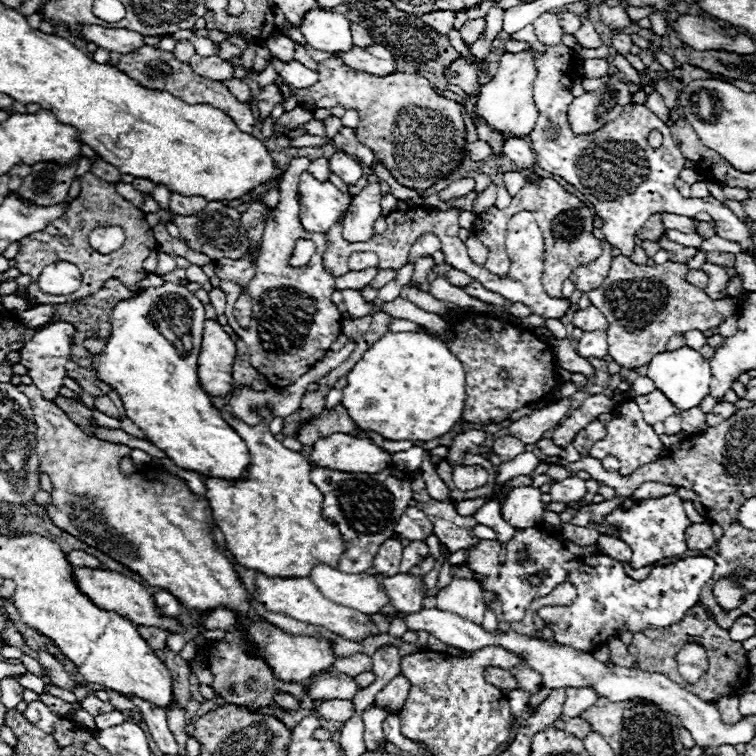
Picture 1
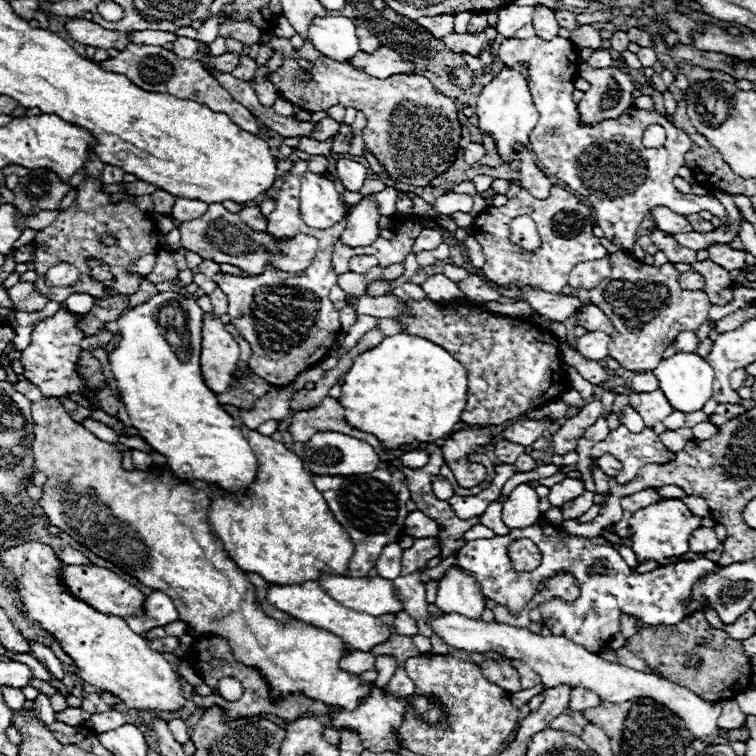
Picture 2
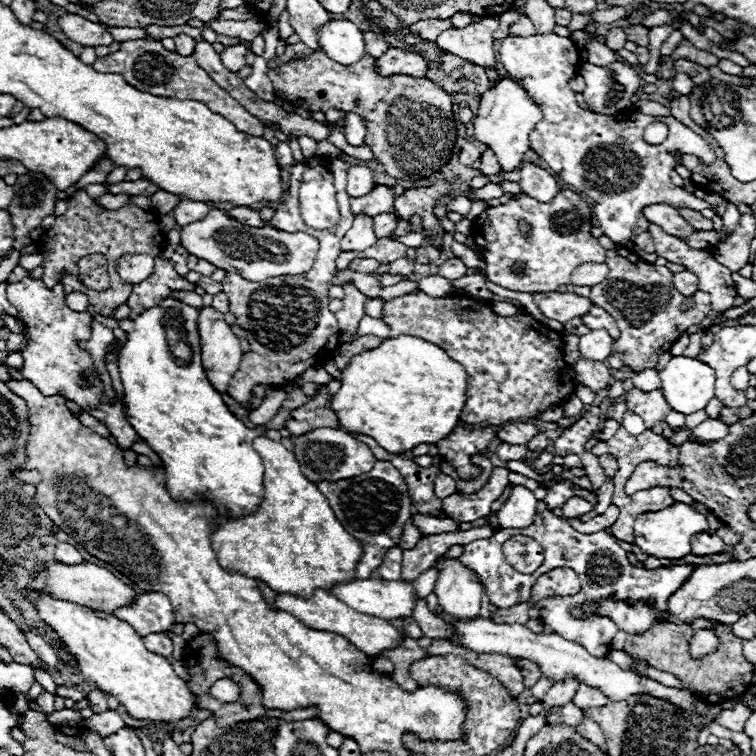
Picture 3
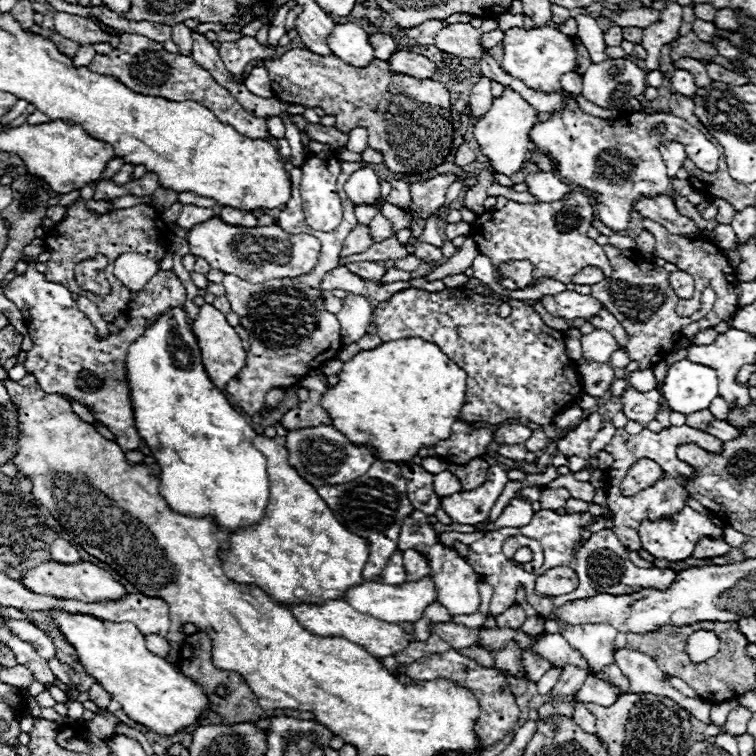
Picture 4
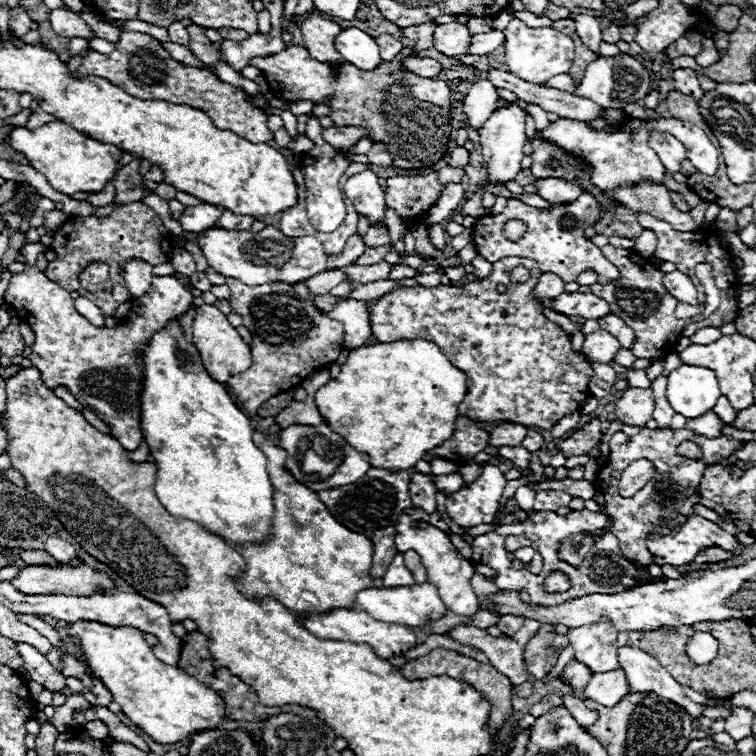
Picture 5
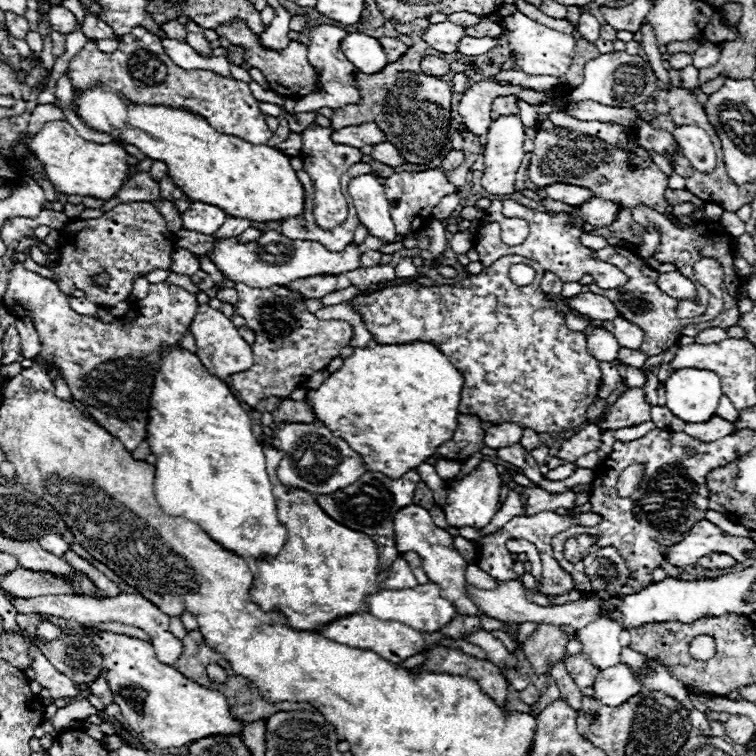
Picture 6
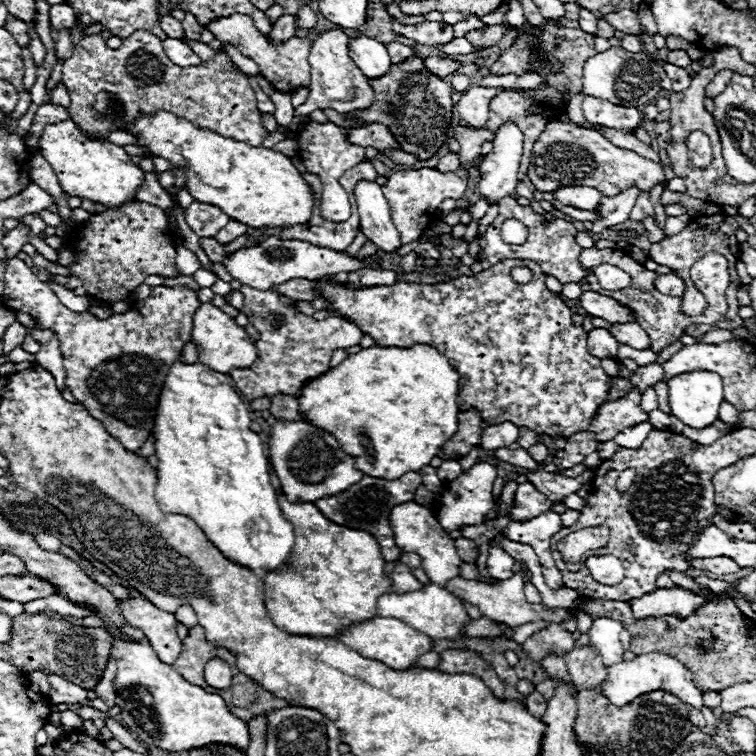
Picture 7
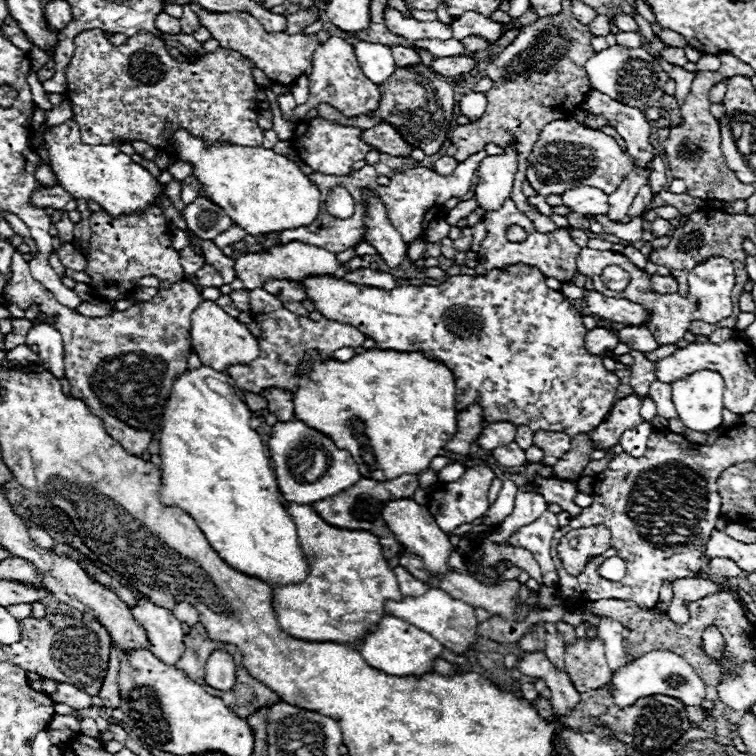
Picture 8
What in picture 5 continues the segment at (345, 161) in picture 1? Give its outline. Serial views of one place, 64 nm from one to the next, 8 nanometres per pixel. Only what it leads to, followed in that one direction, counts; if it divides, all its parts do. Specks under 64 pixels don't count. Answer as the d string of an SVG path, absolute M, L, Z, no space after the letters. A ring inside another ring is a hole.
M364 170L344 184L344 196L350 198L356 212L366 216L370 224L386 226L386 200L382 186L378 184L378 176L372 170Z

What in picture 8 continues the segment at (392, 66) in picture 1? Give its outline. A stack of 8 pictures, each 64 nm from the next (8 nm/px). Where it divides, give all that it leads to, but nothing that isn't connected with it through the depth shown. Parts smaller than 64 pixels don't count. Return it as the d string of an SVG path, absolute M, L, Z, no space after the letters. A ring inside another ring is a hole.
M448 56L448 58L436 58L432 62L432 70L436 70L436 74L442 74L446 78L464 76L464 74L472 72L476 66L478 66L478 62L468 56Z

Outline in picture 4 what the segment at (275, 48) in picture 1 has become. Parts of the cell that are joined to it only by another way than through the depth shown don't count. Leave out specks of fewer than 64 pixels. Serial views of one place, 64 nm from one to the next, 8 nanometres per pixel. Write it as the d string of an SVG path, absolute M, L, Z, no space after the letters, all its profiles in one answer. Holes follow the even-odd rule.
M304 48L284 52L276 60L260 60L272 80L276 98L308 108L324 108L326 114L336 116L338 130L352 130L364 126L370 134L370 146L384 154L384 164L392 172L420 174L436 168L452 150L452 118L450 92L442 90L436 80L420 80L408 74L396 74L390 68L378 68L378 60L366 68L354 68L340 62L336 56L318 56ZM306 88L306 90L304 90ZM386 100L386 108L382 106ZM424 110L440 112L424 112Z

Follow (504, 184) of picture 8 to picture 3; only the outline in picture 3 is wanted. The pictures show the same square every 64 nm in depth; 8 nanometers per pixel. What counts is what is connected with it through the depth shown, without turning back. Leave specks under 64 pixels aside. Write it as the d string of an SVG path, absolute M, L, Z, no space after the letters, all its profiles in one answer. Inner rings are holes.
M506 76L498 82L498 86L490 88L482 96L474 120L474 136L494 152L502 172L512 172L522 166L524 154L530 150L528 134L542 118L542 110L530 100L526 90L520 84L516 84L512 76Z

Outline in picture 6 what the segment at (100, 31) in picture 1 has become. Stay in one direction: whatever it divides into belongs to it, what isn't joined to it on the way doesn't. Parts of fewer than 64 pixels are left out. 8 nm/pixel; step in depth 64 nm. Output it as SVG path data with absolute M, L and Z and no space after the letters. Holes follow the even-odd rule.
M52 6L48 12L48 22L50 28L60 34L68 34L76 28L76 16L64 6Z

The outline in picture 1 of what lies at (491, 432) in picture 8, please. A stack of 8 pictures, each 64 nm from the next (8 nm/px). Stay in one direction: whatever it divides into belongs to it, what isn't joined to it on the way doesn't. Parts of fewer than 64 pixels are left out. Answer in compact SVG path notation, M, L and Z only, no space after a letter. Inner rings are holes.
M560 398L556 404L534 410L534 414L524 416L508 426L508 434L518 438L524 444L534 444L542 438L542 434L554 428L570 410L570 398Z

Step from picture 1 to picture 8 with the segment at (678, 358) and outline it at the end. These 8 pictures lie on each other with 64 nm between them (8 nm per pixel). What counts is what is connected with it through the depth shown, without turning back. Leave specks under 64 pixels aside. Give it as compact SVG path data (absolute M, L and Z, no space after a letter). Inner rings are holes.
M698 370L672 382L672 402L680 422L696 432L710 432L722 426L724 378L714 370Z

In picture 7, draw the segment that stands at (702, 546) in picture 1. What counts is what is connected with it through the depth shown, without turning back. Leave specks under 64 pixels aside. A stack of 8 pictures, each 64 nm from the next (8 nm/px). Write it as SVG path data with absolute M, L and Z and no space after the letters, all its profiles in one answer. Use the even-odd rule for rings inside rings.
M724 556L704 558L702 564L712 574L734 574L740 570L740 566L736 566L736 562L732 562L732 558L724 558Z

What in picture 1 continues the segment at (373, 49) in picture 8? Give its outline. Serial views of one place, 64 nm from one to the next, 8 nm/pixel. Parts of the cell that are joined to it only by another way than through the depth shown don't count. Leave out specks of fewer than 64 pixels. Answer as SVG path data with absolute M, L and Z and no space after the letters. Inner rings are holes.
M310 10L300 26L300 32L306 36L306 44L330 54L352 50L354 46L350 20L328 10Z

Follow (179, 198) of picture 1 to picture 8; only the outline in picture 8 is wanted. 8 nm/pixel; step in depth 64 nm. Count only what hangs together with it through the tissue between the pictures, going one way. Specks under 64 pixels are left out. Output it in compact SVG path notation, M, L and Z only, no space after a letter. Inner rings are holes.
M202 196L188 204L182 214L190 230L202 240L214 240L218 234L222 234L234 224L232 218L218 204Z

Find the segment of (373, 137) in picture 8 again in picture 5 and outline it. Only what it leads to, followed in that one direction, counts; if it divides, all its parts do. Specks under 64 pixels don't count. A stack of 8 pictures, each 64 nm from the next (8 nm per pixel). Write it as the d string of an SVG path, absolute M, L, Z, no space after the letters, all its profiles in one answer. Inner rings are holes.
M346 126L346 128L326 128L324 140L336 148L352 148L360 138L368 136L368 130L362 126Z

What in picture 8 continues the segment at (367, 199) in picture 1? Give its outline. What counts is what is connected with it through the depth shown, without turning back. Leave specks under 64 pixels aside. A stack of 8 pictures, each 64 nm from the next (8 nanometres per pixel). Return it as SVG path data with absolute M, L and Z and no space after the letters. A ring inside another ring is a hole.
M290 242L290 244L282 244L282 246L272 246L268 248L268 252L264 254L242 254L236 260L236 272L238 278L244 282L246 290L256 290L262 288L262 282L266 278L278 278L278 280L298 280L310 274L334 274L338 270L338 262L336 262L336 254L318 248L318 246L310 246L310 244L302 244L302 242Z

